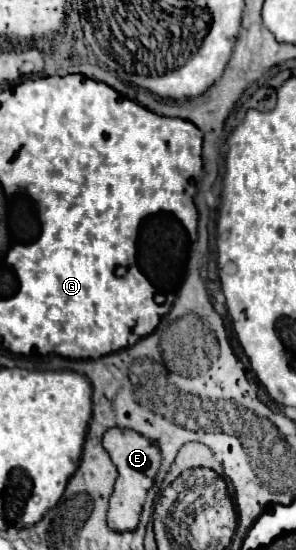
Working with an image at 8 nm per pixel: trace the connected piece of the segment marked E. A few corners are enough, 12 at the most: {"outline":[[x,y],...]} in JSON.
{"outline":[[109,428],[103,448],[119,470],[107,522],[135,530],[161,466],[157,444]]}

